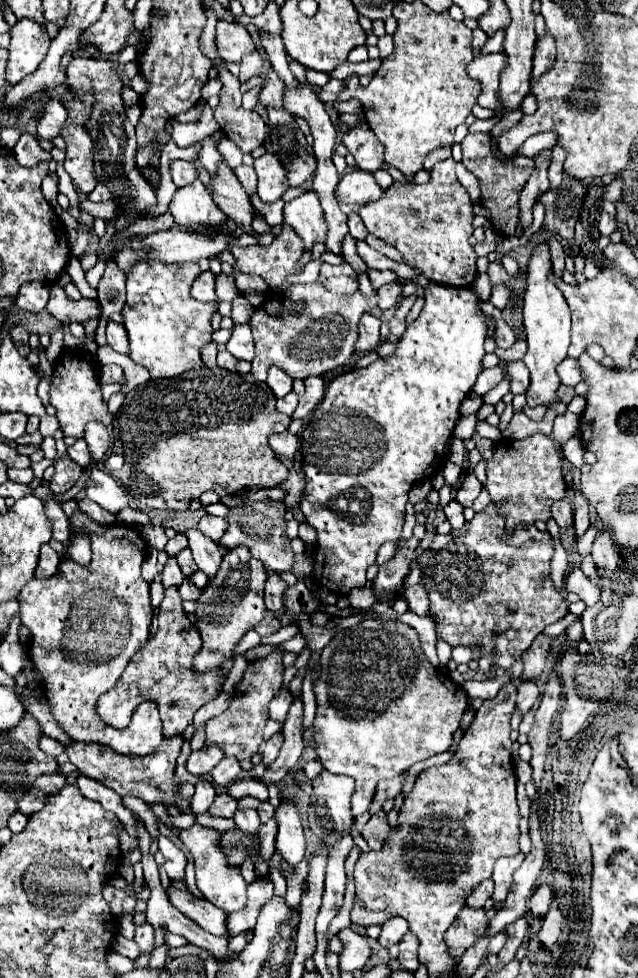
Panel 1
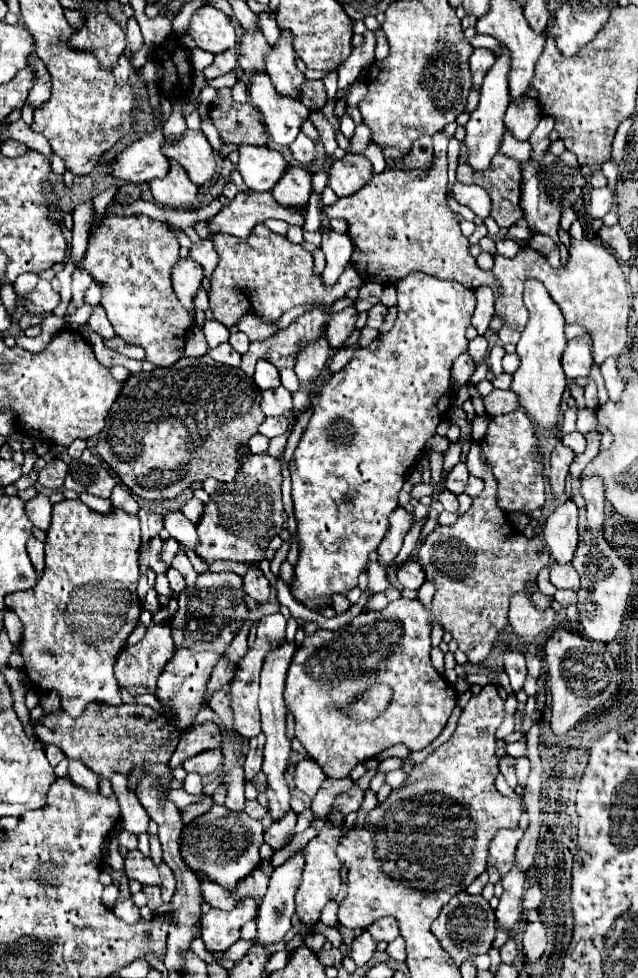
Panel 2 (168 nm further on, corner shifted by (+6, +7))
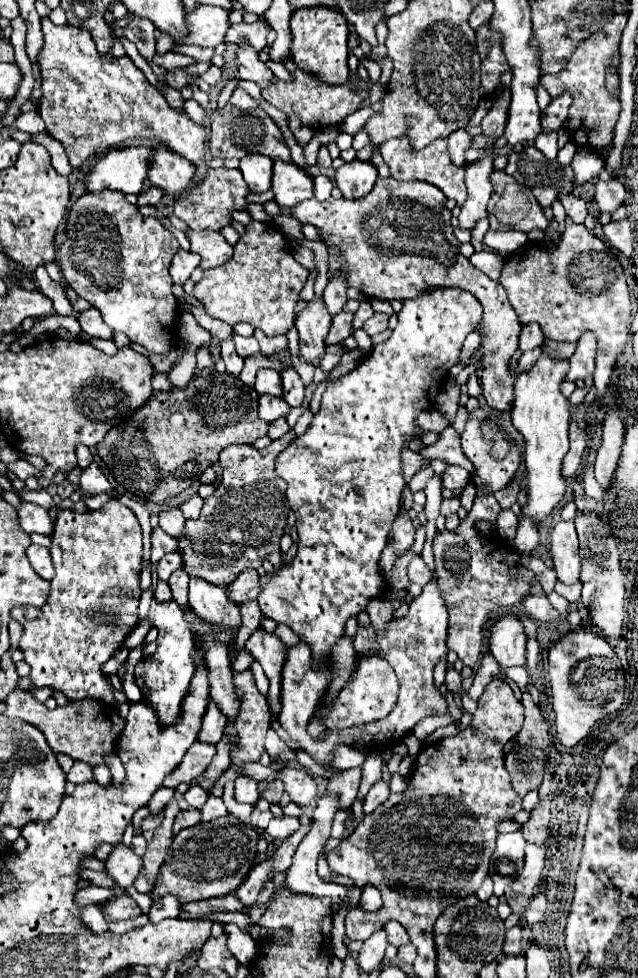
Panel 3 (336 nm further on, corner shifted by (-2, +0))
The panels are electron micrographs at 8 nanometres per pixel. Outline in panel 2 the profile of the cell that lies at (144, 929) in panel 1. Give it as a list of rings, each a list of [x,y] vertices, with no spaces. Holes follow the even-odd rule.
[[[116,899],[112,911],[116,913],[116,917],[120,917],[128,925],[136,925],[142,919],[140,909],[130,899]]]

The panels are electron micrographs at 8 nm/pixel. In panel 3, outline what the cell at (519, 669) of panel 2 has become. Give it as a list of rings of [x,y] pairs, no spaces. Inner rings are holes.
[[[504,614],[488,630],[488,648],[500,666],[526,664],[526,634],[518,616]]]

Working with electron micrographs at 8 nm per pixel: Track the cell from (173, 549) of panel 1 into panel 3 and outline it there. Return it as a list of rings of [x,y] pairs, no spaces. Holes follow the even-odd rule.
[[[170,552],[170,554],[166,554],[164,558],[158,560],[158,564],[156,564],[156,574],[158,574],[160,580],[168,580],[168,576],[170,576],[174,570],[178,570],[178,568],[182,568],[182,554]]]

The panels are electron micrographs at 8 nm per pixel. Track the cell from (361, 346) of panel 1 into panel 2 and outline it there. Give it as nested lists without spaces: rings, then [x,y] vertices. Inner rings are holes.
[[[348,307],[340,313],[334,313],[334,317],[328,323],[328,343],[332,347],[340,349],[348,341],[348,337],[352,335],[356,319],[358,319],[358,313],[354,307]]]

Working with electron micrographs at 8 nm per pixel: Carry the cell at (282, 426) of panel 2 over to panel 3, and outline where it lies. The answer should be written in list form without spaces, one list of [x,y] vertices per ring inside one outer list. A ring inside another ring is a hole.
[[[286,418],[274,420],[274,422],[270,424],[270,428],[268,428],[268,436],[270,436],[272,440],[276,440],[276,438],[284,436],[286,432],[288,432],[288,422],[286,422]]]

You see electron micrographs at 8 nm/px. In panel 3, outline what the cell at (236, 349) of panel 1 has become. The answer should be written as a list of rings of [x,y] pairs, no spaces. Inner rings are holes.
[[[232,336],[232,340],[234,340],[234,344],[236,344],[236,352],[242,356],[242,358],[246,358],[246,356],[252,356],[252,354],[256,354],[260,348],[258,348],[258,342],[256,342],[256,338],[254,336],[250,336],[250,338],[244,338],[244,336]]]

